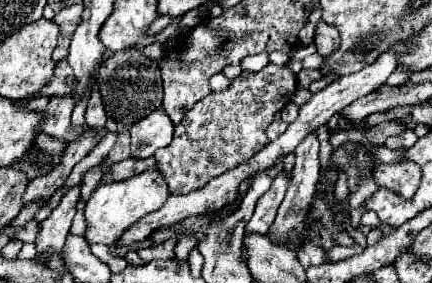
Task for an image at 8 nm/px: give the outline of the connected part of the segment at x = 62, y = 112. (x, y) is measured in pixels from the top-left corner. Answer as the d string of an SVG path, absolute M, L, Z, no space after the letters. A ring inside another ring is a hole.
M36 95L28 105L28 111L36 111L42 115L40 131L52 137L60 137L66 141L76 141L86 130L86 125L73 128L70 123L72 113L72 97L40 97Z

